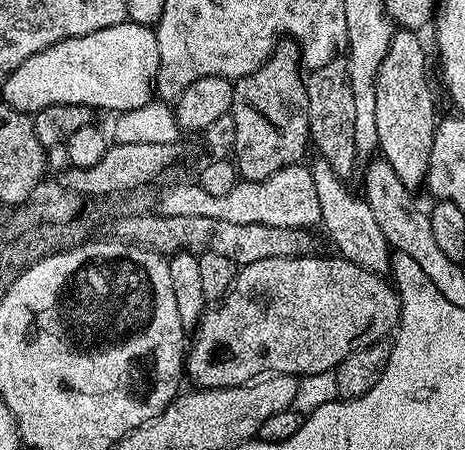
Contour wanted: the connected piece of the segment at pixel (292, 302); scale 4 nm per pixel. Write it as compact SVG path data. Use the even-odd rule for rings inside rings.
M333 255L334 257L273 257L272 259L260 259L260 263L248 263L241 266L234 274L234 282L228 287L226 294L216 307L206 311L193 330L188 341L188 348L184 358L184 373L190 377L199 389L223 389L224 387L236 387L253 377L259 377L265 373L292 373L295 377L314 376L318 372L337 370L340 362L348 359L356 351L368 347L372 343L389 338L395 332L402 316L402 302L398 300L398 291L385 276L368 271L364 267L356 267L356 263L347 261L345 256Z

